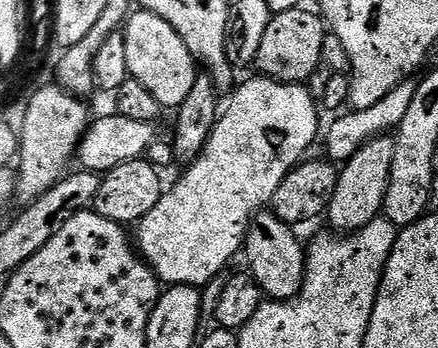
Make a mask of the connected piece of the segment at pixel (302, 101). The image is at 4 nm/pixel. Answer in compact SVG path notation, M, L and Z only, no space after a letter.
M257 75L255 79L248 80L240 89L235 89L236 97L233 98L228 113L226 108L222 118L217 119L206 146L200 151L200 157L187 165L188 173L173 188L171 185L170 190L165 191L158 206L154 206L150 214L142 217L135 229L134 240L141 257L147 260L148 267L165 285L203 286L217 279L221 275L220 271L236 255L241 255L254 217L271 205L286 174L290 174L309 155L308 147L315 142L319 132L321 135L321 109L318 107L317 97L315 100L304 84L283 84L261 75Z

